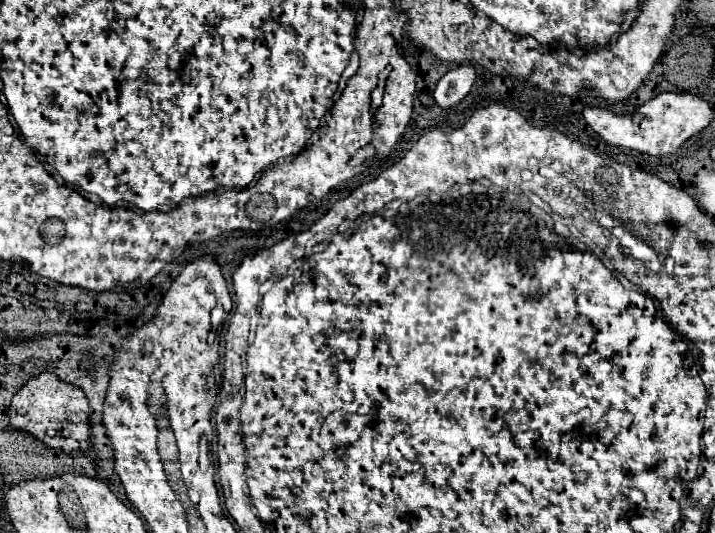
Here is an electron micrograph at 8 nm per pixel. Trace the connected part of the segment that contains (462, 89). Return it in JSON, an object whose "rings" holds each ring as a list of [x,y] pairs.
{"rings":[[[460,65],[456,69],[450,69],[448,73],[444,73],[444,77],[438,81],[434,89],[436,103],[442,109],[454,107],[468,95],[474,81],[476,81],[476,71],[472,65]]]}

